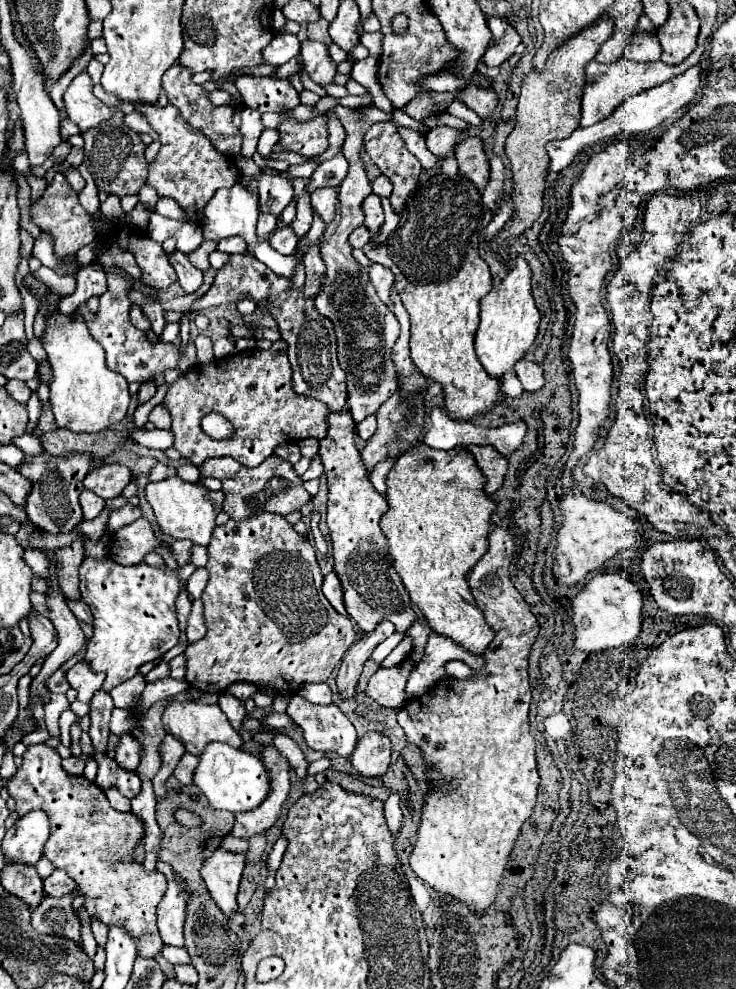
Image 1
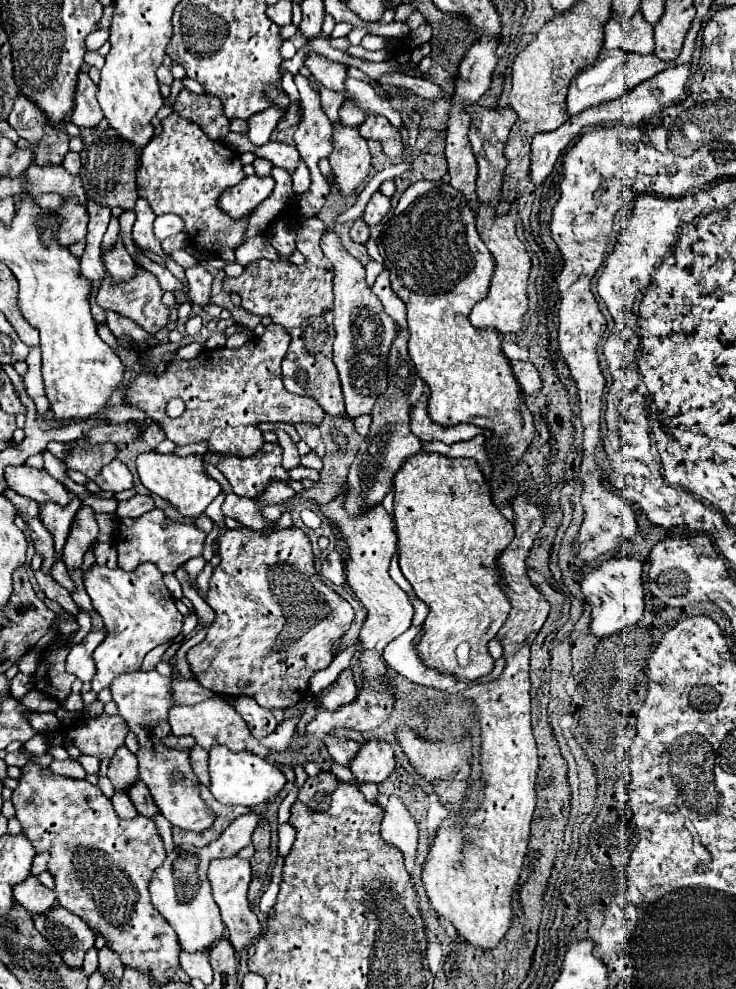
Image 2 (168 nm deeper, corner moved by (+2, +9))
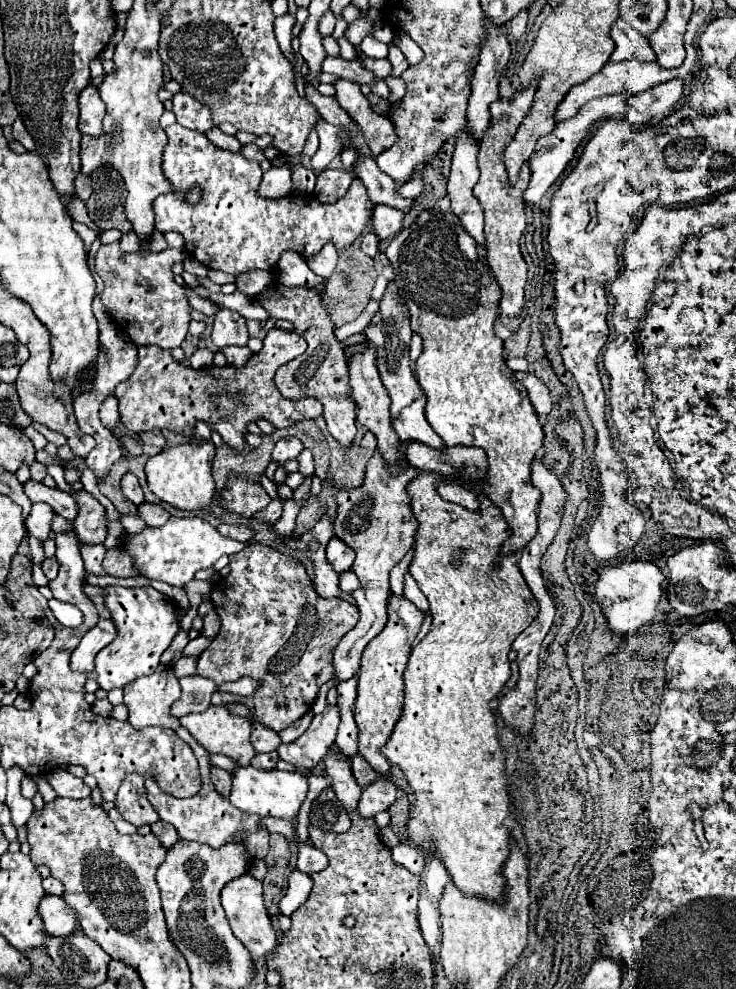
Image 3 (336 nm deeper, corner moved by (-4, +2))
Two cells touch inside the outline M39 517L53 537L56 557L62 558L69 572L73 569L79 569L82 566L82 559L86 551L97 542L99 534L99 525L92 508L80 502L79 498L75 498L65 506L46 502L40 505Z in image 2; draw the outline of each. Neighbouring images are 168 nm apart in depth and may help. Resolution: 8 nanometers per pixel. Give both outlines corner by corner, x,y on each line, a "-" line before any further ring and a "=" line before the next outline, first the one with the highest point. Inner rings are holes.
75,498
65,506
54,504
54,502
41,503
40,505
39,517
53,537
54,552
57,558
62,558
63,545
70,534
74,516
82,504
79,498
=
82,504
74,516
70,534
63,545
62,561
69,572
82,566
82,559
86,551
97,542
98,534
99,525
95,512
89,505

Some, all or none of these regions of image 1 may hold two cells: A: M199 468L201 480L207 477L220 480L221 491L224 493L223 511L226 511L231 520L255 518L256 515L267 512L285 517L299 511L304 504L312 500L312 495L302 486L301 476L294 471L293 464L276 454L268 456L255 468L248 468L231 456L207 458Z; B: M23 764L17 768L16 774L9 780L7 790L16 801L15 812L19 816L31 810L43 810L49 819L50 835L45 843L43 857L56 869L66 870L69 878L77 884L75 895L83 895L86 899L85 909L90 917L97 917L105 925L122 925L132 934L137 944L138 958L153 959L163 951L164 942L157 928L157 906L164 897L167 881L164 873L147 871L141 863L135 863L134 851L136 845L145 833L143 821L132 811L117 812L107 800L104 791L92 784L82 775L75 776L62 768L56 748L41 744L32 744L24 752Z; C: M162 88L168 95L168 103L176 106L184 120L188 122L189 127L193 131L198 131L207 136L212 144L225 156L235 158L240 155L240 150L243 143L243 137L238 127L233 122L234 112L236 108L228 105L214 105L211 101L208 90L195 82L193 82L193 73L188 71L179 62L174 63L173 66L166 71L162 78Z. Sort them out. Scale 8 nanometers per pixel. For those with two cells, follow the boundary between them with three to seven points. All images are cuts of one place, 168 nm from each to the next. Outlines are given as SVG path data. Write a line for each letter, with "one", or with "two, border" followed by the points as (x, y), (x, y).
A: one
B: one
C: one

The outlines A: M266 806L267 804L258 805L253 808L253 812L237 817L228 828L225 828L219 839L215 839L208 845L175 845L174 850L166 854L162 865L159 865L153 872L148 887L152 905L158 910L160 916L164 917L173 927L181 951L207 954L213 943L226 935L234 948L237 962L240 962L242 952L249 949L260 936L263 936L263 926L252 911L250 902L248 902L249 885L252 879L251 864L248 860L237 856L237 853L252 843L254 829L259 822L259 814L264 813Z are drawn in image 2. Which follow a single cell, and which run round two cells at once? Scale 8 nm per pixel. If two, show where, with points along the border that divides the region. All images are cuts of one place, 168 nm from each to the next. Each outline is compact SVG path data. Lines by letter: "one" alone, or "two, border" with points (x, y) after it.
A: two, border (236, 856), (214, 858), (206, 872), (211, 895), (219, 908), (226, 934)

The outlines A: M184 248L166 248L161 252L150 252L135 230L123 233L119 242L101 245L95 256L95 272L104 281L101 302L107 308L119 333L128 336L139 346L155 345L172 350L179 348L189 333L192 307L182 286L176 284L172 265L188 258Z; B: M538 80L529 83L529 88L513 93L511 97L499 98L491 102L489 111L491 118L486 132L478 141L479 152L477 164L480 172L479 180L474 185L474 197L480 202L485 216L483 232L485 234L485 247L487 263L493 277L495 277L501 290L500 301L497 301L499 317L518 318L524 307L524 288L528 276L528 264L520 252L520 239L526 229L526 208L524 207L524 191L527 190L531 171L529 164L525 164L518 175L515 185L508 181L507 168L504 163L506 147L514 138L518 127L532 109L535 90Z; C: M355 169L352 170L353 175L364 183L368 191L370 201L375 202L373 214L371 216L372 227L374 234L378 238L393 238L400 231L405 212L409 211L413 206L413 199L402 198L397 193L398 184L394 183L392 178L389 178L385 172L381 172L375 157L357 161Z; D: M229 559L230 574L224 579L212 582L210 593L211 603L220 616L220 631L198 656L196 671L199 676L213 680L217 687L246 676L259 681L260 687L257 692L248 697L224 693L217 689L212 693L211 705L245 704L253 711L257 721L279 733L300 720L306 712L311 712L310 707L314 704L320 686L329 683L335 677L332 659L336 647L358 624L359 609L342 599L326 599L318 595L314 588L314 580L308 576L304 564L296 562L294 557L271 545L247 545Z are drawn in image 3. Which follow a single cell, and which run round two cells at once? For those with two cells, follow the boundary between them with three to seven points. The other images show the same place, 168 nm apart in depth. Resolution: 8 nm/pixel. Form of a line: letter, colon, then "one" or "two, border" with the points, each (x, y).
A: two, border (119, 240), (119, 246), (127, 252), (135, 252), (144, 248)
B: one
C: two, border (375, 204), (386, 203), (404, 212)
D: one

